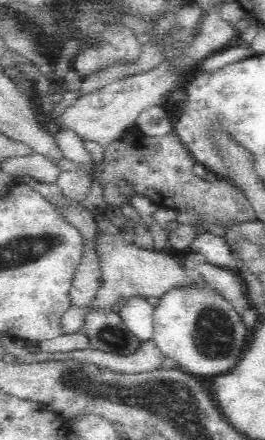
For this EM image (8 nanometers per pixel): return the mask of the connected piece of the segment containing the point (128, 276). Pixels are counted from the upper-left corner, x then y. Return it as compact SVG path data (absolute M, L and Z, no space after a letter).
M98 231L96 235L96 253L100 257L100 269L102 269L102 287L94 301L86 309L110 309L118 303L118 299L130 299L134 295L142 297L162 297L170 289L188 289L196 287L196 283L202 281L198 271L186 269L174 253L158 253L158 251L146 251L136 247L134 243L126 243L120 233L118 235L104 235Z

